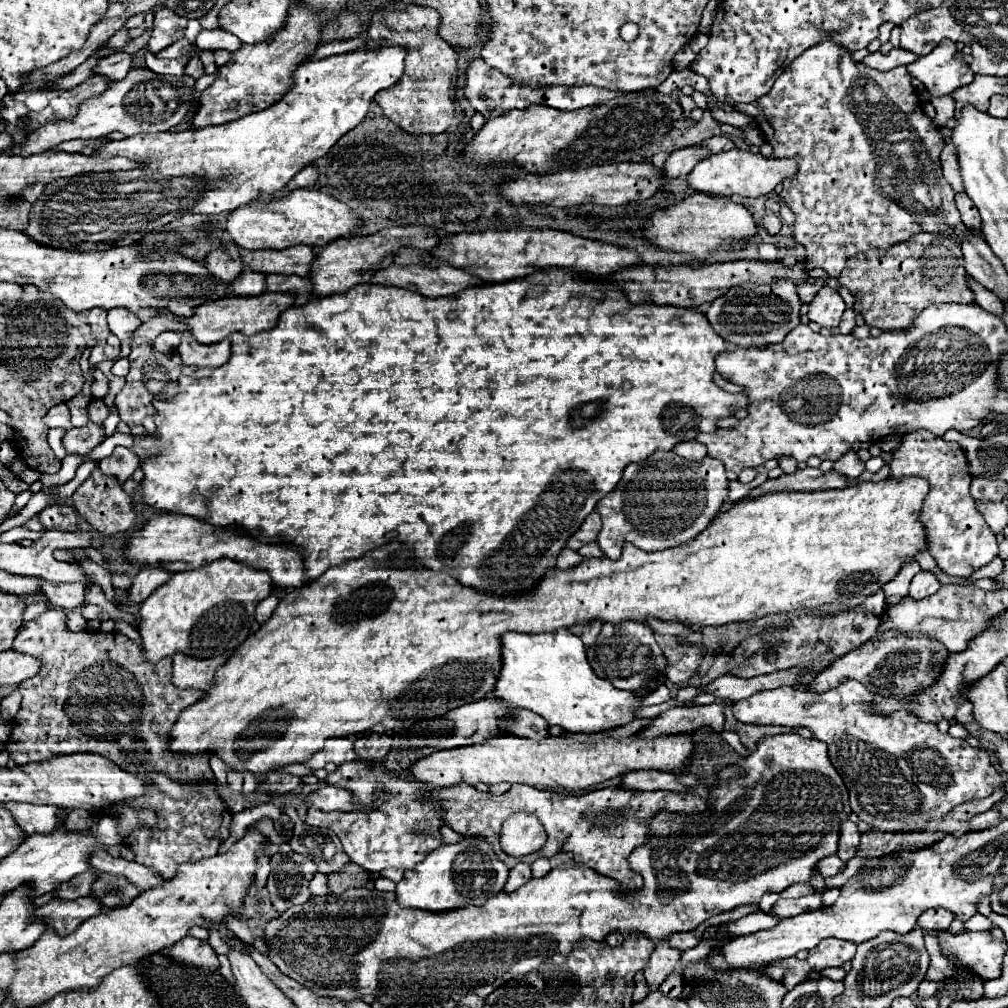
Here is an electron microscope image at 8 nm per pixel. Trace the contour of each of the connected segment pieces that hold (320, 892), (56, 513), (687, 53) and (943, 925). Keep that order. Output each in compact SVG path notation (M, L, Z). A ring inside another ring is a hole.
M318 872L318 874L310 880L310 892L312 892L314 896L326 896L326 894L328 894L328 876Z
M48 506L40 514L44 528L58 528L64 532L74 532L78 526L78 514L70 506Z
M684 46L676 56L674 56L674 66L678 68L678 70L682 70L682 68L688 68L690 66L690 62L696 58L696 54L692 52L692 48L690 46Z
M934 908L934 910L926 910L920 918L918 918L918 926L922 930L948 930L950 922L954 920L956 916L950 914L948 910L944 908Z

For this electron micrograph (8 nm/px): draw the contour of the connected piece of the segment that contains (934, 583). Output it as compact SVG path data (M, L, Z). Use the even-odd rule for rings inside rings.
M918 572L914 576L914 580L910 582L908 596L914 598L914 600L922 600L922 598L928 598L928 596L936 594L940 586L942 584L936 580L936 576L932 572Z

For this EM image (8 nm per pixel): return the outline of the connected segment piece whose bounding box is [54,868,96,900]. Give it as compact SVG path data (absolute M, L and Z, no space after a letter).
M90 868L86 870L86 874L78 874L76 878L70 878L70 882L64 882L56 888L56 898L60 900L76 900L80 896L88 896L90 894L90 886L94 882L94 874L96 870Z

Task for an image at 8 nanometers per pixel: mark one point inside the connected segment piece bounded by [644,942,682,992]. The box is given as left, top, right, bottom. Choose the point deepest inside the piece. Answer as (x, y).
(663, 959)

